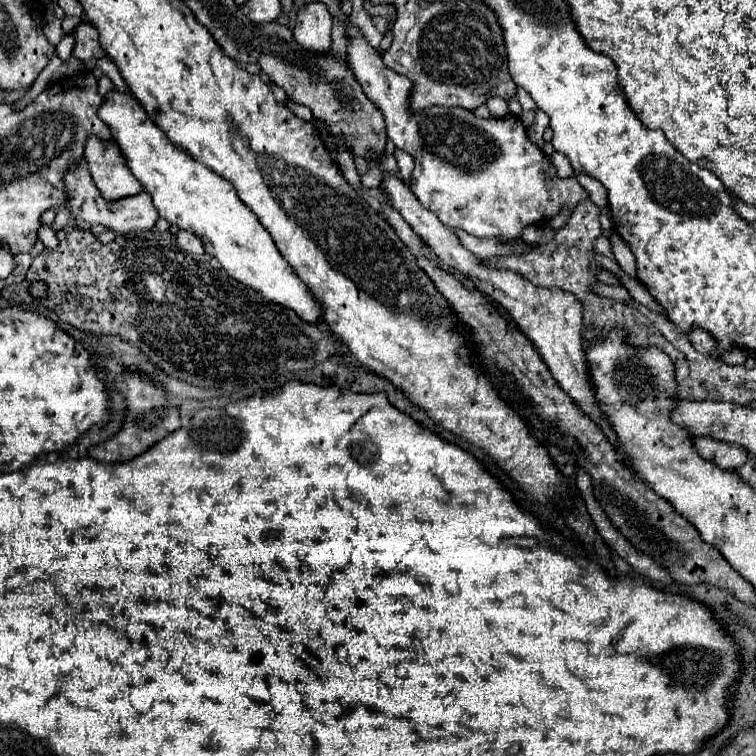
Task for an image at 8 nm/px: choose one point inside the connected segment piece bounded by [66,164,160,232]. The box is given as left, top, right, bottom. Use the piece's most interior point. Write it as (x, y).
(135, 213)

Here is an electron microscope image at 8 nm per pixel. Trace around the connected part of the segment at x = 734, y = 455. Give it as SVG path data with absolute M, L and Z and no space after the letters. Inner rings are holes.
M706 436L694 438L694 446L702 454L702 458L712 460L720 468L738 470L746 462L746 450L740 446L732 446L732 444L726 444L726 442L714 440L714 438L706 438Z

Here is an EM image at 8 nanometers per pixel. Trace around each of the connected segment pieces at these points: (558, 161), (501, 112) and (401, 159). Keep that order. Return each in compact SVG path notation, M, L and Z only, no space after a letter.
M555 152L551 156L551 160L557 170L557 175L561 178L574 177L574 170L571 164L563 154Z
M488 98L486 106L490 110L490 116L494 116L494 118L502 118L508 114L508 104L502 98Z
M396 150L396 152L394 152L394 156L396 156L396 160L398 160L400 178L402 178L404 182L408 182L410 174L412 174L412 166L414 166L414 160L412 160L412 156L410 156L408 152L404 152L404 150Z

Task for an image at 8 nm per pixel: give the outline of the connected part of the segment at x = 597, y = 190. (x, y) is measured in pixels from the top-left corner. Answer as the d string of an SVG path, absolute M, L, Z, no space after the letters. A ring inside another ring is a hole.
M576 172L576 178L578 178L578 182L582 184L582 188L588 192L588 196L592 198L592 202L594 202L598 208L606 208L606 206L608 206L606 190L604 190L604 186L602 186L598 180L594 180L594 178L586 176L586 174L580 174L580 172Z

